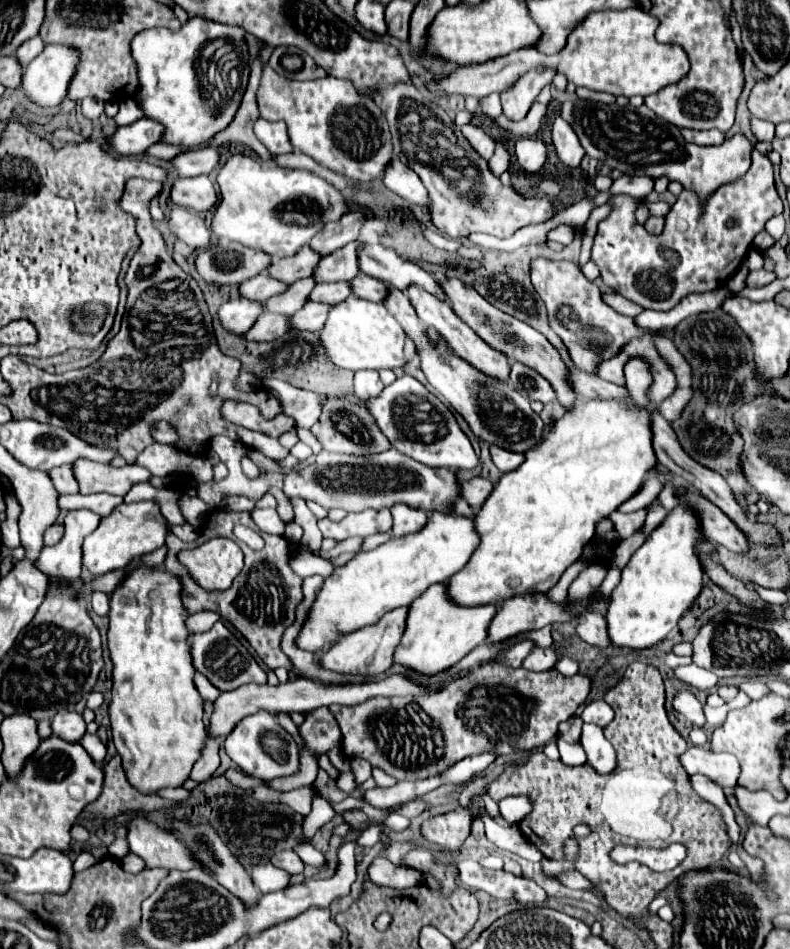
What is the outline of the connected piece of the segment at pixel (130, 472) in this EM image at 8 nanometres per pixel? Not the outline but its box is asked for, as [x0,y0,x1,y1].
[73,459,151,497]

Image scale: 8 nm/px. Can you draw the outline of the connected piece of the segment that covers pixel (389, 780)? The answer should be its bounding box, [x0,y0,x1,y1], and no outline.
[372,767,397,787]

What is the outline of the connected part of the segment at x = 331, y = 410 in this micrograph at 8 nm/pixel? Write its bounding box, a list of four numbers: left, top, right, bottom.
[311,399,393,455]

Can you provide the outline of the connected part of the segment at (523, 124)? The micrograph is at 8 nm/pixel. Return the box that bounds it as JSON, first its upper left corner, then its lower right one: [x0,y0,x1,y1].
[497,103,547,137]

